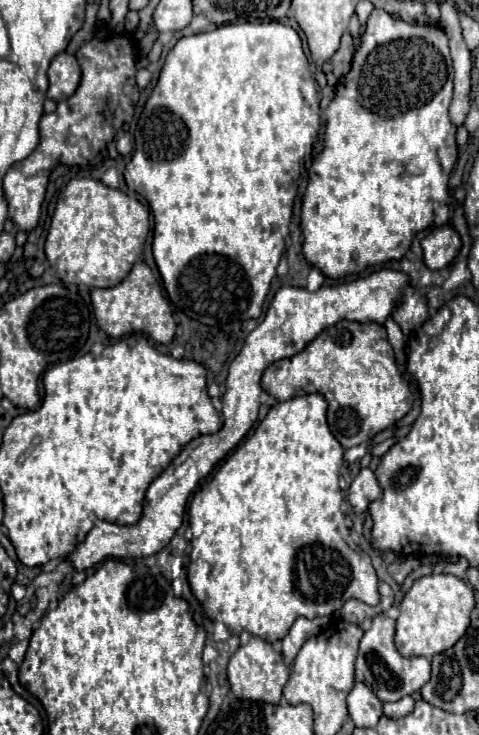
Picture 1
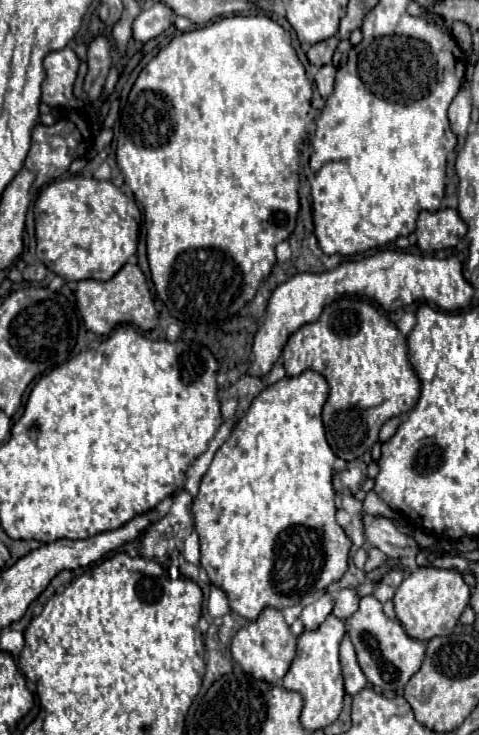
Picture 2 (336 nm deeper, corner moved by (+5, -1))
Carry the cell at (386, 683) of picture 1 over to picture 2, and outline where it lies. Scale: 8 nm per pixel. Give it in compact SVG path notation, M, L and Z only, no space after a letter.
M375 596L361 598L359 610L351 616L347 632L355 646L359 666L373 686L379 686L383 690L399 690L421 668L425 656L425 644L421 640L411 638L397 620L387 618L383 614L383 604Z

